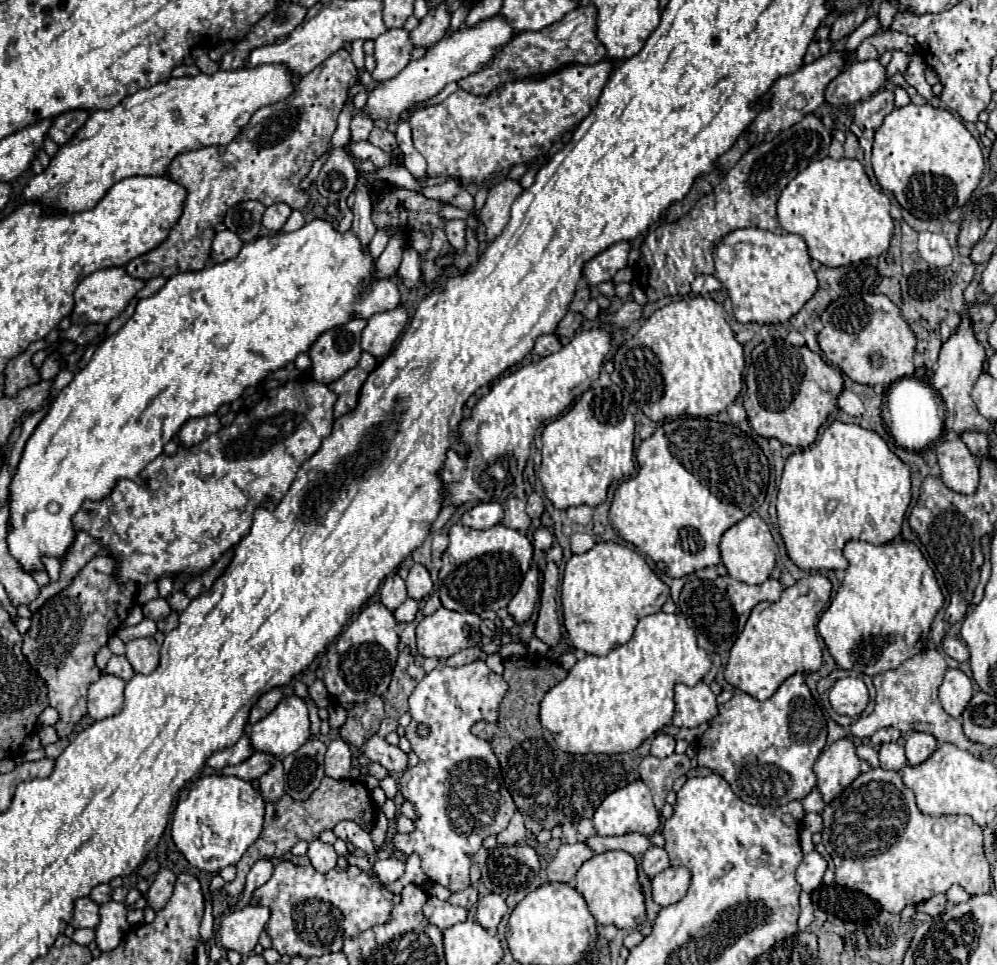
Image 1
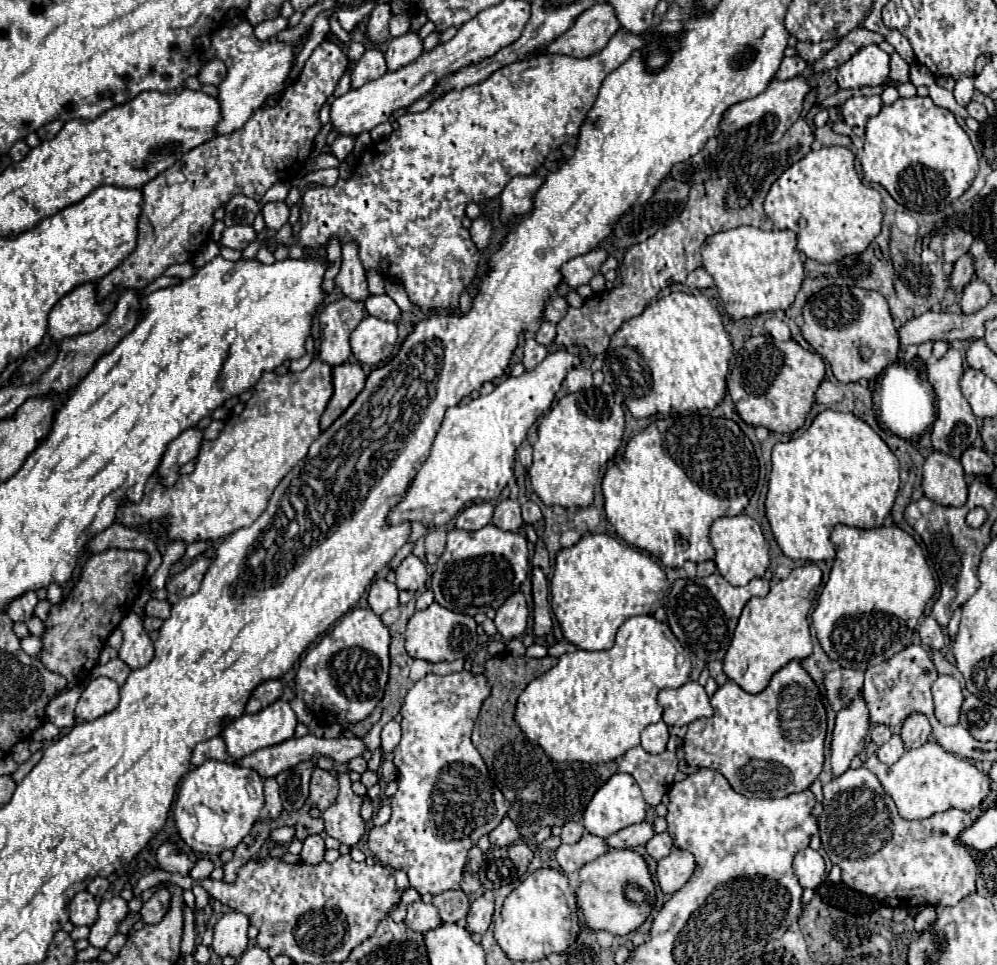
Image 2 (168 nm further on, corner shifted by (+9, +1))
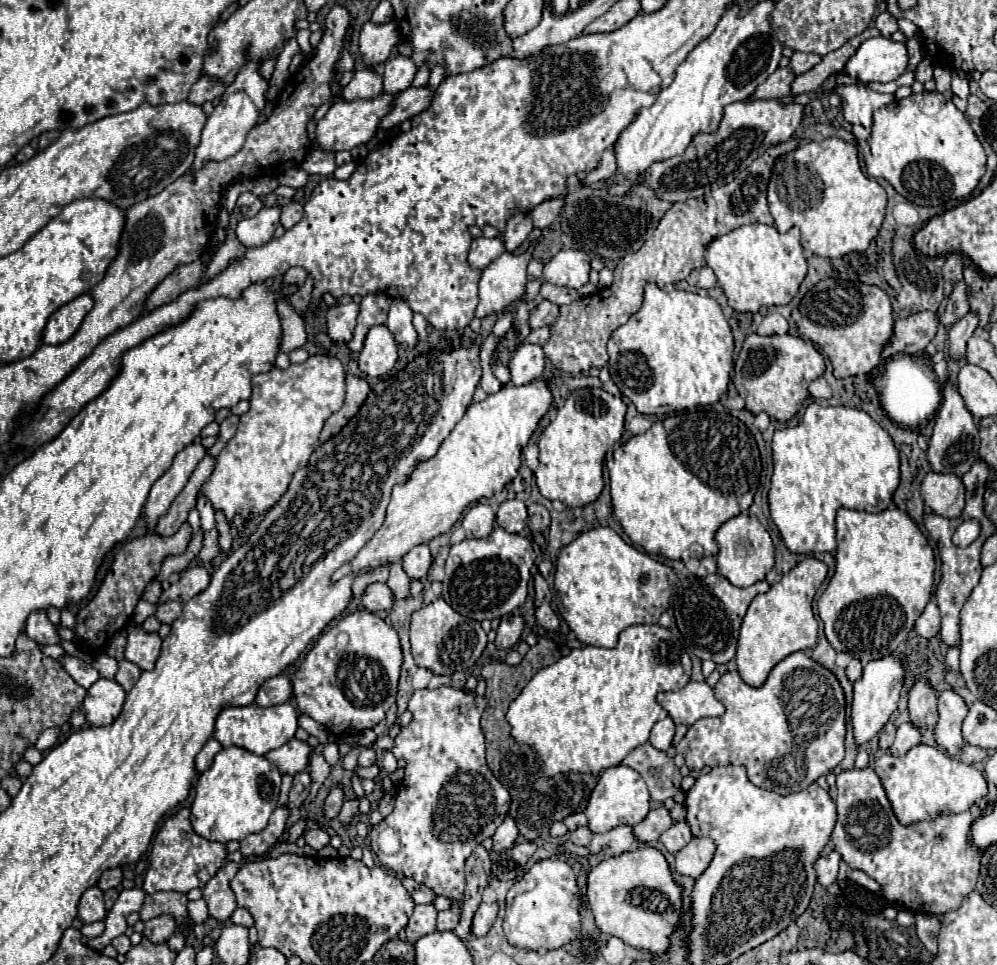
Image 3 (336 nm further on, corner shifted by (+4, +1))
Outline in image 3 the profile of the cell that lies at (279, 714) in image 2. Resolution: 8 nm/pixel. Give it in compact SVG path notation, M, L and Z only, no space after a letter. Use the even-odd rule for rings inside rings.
M256 704L250 706L232 706L232 708L224 708L218 718L216 718L216 728L214 728L214 738L224 746L238 746L244 748L252 754L266 754L268 750L280 748L282 744L286 744L288 740L294 738L298 730L296 724L296 708L292 704L280 704L280 706L268 706L268 708L260 708Z

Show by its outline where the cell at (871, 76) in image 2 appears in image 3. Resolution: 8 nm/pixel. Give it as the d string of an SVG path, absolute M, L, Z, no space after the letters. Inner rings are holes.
M884 36L868 38L848 60L846 72L860 82L892 82L904 74L908 64L906 46Z

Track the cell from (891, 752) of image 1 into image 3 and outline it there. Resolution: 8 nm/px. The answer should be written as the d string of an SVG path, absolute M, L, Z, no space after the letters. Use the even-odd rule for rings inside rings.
M902 724L898 728L894 744L890 746L890 754L892 756L904 756L916 744L920 744L920 730L916 730L912 724Z

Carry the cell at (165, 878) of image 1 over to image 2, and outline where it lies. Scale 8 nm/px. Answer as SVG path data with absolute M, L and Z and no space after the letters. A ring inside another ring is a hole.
M167 888L159 890L151 900L147 900L141 908L141 920L145 924L159 924L163 920L163 916L167 914L171 906L171 892Z

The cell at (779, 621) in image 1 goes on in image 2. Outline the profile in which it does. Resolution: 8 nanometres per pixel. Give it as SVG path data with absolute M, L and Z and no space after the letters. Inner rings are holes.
M805 564L793 568L791 574L771 586L769 594L763 598L751 598L739 624L735 628L733 640L723 660L723 670L729 680L739 684L749 694L759 694L769 684L771 676L791 660L803 660L813 652L813 640L809 632L809 608L821 584L821 570L815 564Z

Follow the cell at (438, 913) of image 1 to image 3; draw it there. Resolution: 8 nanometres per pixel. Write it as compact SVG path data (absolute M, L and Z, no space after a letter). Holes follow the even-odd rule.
M424 904L424 906L416 906L414 914L408 920L406 926L406 936L410 942L416 942L418 938L436 932L436 908L432 904Z

